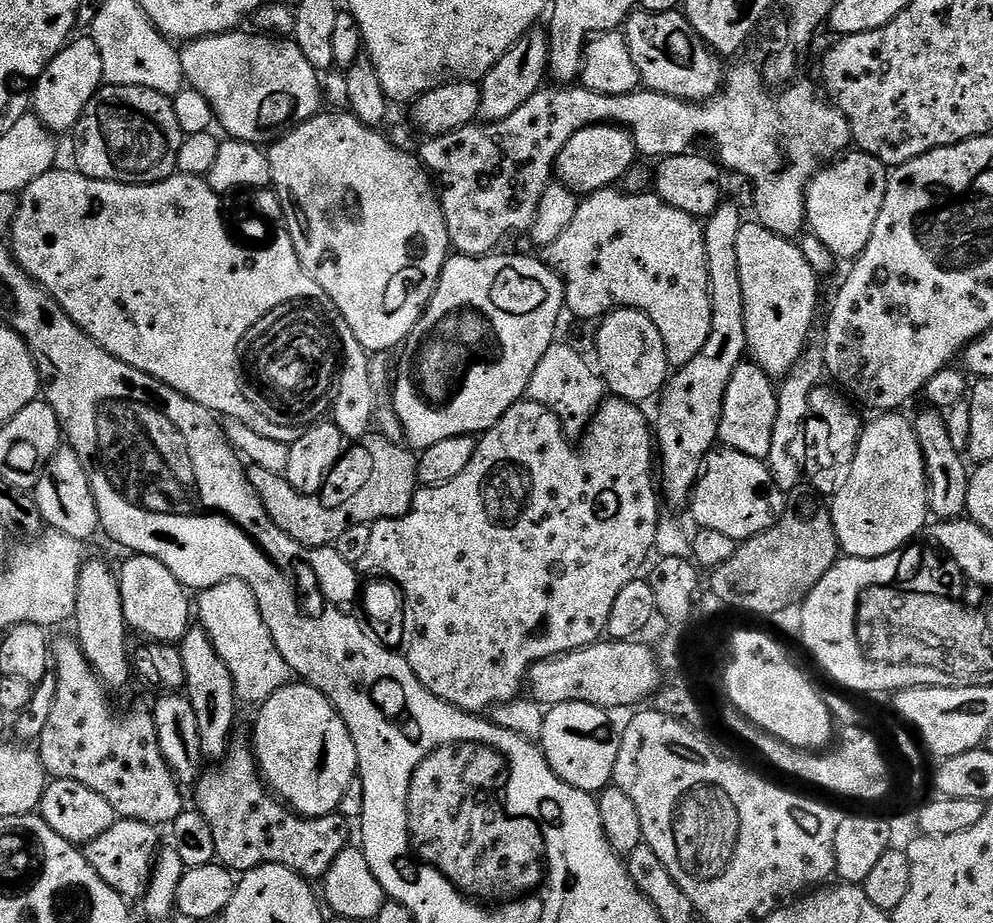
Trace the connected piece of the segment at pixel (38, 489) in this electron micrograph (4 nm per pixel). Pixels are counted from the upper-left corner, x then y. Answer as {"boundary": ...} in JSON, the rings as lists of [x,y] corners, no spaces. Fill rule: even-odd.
{"boundary":[[[61,446],[42,470],[34,489],[40,519],[53,532],[61,532],[70,538],[88,542],[100,528],[98,506],[94,502],[94,490],[90,478],[82,466],[82,458],[74,450]]]}

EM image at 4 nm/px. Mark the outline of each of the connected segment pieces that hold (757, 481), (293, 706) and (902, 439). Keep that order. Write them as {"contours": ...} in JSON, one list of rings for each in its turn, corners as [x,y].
{"contours":[[[[720,446],[704,459],[700,479],[692,490],[690,513],[696,519],[696,528],[719,530],[726,538],[743,542],[770,530],[784,513],[785,503],[785,493],[774,482],[765,461]]],[[[290,682],[282,686],[270,698],[259,705],[256,729],[250,735],[250,743],[260,765],[264,783],[293,812],[300,816],[331,816],[339,809],[346,786],[357,779],[356,747],[350,738],[346,722],[336,712],[333,704],[314,686],[303,682]]],[[[899,411],[886,412],[883,414],[873,415],[873,420],[863,425],[860,429],[860,437],[857,440],[856,453],[854,454],[853,462],[848,468],[848,477],[844,480],[844,484],[831,497],[830,511],[832,521],[834,522],[834,530],[837,532],[837,542],[839,551],[845,557],[853,556],[854,558],[882,558],[886,554],[890,554],[894,550],[904,547],[905,544],[912,543],[921,532],[924,531],[930,520],[930,509],[928,507],[928,475],[924,472],[924,455],[918,446],[918,438],[916,437],[916,429],[913,421],[908,420]]]]}

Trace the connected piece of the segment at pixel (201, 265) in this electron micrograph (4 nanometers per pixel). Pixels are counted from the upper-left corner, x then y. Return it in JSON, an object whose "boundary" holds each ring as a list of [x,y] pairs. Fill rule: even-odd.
{"boundary":[[[57,166],[51,172],[42,174],[42,178],[34,178],[34,182],[30,182],[30,186],[20,196],[20,209],[16,211],[10,233],[10,247],[12,257],[19,262],[22,270],[26,270],[26,274],[30,274],[44,291],[49,292],[58,302],[58,306],[62,306],[69,318],[90,338],[94,338],[98,346],[114,354],[114,358],[178,390],[178,394],[198,402],[198,406],[210,410],[217,417],[230,415],[238,418],[255,433],[286,445],[298,442],[298,438],[302,438],[304,433],[301,425],[270,422],[270,418],[259,412],[254,402],[250,402],[250,398],[246,398],[240,385],[240,343],[244,335],[252,329],[254,322],[283,304],[304,302],[312,298],[308,296],[324,296],[322,286],[318,286],[318,282],[314,282],[314,278],[310,278],[310,274],[302,266],[290,236],[280,236],[276,248],[268,252],[240,252],[240,248],[232,248],[232,244],[228,244],[228,236],[224,236],[224,228],[220,228],[221,222],[226,219],[225,213],[220,212],[221,197],[211,188],[207,179],[199,176],[173,174],[170,178],[159,180],[157,184],[119,184],[113,180],[90,180],[81,172],[63,172],[62,168]]]}

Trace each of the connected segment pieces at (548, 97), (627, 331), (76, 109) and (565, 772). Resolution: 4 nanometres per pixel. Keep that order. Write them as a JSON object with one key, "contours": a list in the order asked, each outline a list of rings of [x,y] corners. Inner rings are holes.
{"contours":[[[[740,64],[733,72],[729,71],[720,91],[711,100],[699,102],[679,100],[651,90],[598,94],[598,90],[583,86],[548,87],[542,86],[533,96],[526,98],[526,102],[522,102],[522,106],[518,106],[518,110],[514,110],[514,114],[508,118],[493,124],[473,122],[464,128],[423,141],[425,144],[418,151],[418,156],[438,185],[440,208],[448,227],[448,243],[459,255],[486,256],[495,253],[499,249],[496,247],[507,236],[515,232],[527,233],[536,217],[538,202],[553,179],[556,159],[562,146],[566,146],[566,142],[570,142],[578,130],[595,124],[619,124],[628,129],[641,157],[683,156],[691,149],[688,147],[695,142],[696,136],[734,135],[736,108],[752,108],[748,129],[736,136],[732,164],[746,179],[752,180],[755,219],[766,226],[766,230],[774,230],[774,234],[789,238],[796,238],[800,231],[805,231],[804,196],[808,193],[809,180],[813,180],[825,162],[837,159],[841,153],[853,147],[848,120],[836,109],[835,104],[822,98],[821,89],[817,85],[816,89],[810,81],[800,78],[779,90],[770,90],[761,69],[752,64]]],[[[617,308],[599,321],[596,328],[595,363],[613,397],[633,402],[645,402],[659,397],[668,383],[670,365],[666,358],[666,346],[658,326],[636,308]]],[[[91,35],[78,36],[69,39],[60,53],[48,63],[32,90],[31,111],[53,134],[71,133],[90,98],[94,98],[94,94],[104,84],[102,54],[98,54],[98,46],[92,41]]],[[[566,702],[565,704],[553,704],[545,711],[544,725],[538,737],[538,747],[544,753],[546,762],[550,770],[562,782],[574,786],[583,792],[599,794],[612,784],[614,774],[614,762],[618,762],[618,750],[620,742],[618,732],[612,729],[612,724],[608,721],[609,713],[605,709],[587,704],[586,702]]]]}

